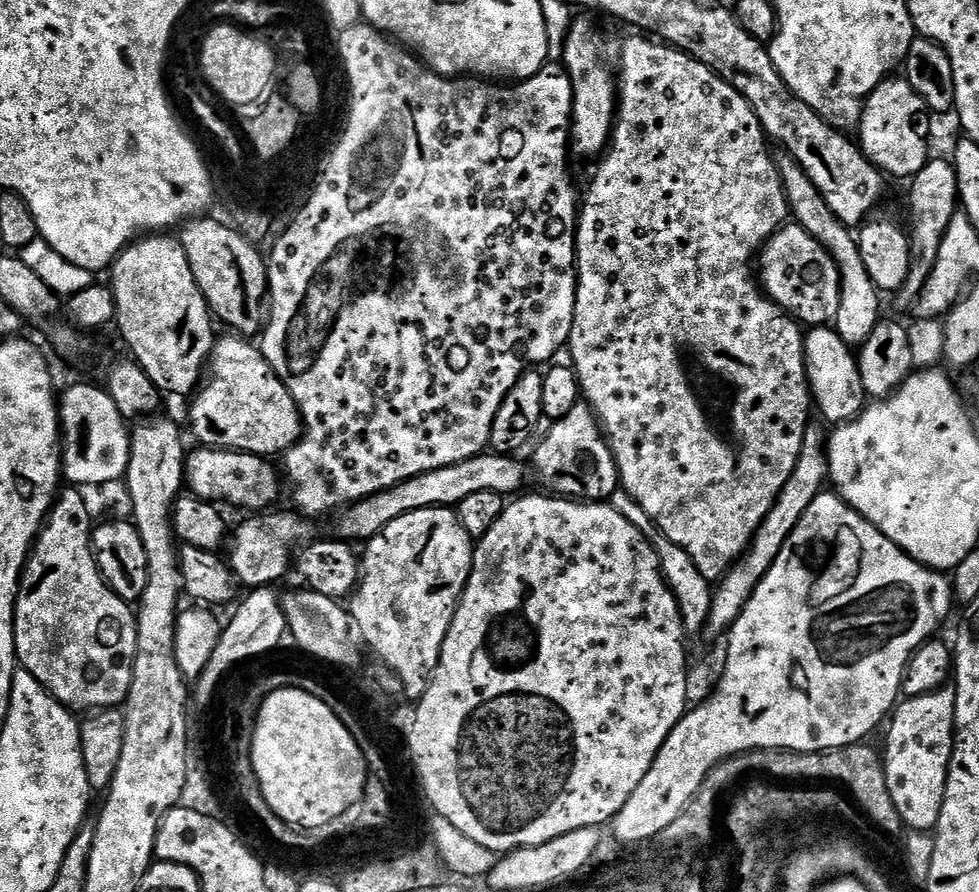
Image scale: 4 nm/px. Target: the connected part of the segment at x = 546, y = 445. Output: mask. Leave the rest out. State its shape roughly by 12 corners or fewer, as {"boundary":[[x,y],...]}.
{"boundary":[[581,402],[536,448],[551,495],[608,502],[620,475]]}

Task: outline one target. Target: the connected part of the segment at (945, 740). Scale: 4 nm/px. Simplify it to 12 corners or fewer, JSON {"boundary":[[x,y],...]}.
{"boundary":[[955,687],[897,703],[882,748],[901,825],[942,814]]}

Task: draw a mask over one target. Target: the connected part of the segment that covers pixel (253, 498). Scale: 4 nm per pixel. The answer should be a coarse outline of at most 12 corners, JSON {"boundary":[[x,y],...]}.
{"boundary":[[197,447],[186,484],[199,500],[268,510],[280,496],[275,463]]}

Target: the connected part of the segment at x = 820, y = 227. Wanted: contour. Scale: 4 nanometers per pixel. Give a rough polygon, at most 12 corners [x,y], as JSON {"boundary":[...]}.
{"boundary":[[791,156],[778,167],[791,219],[840,271],[836,332],[859,346],[880,323],[876,291],[849,225]]}

